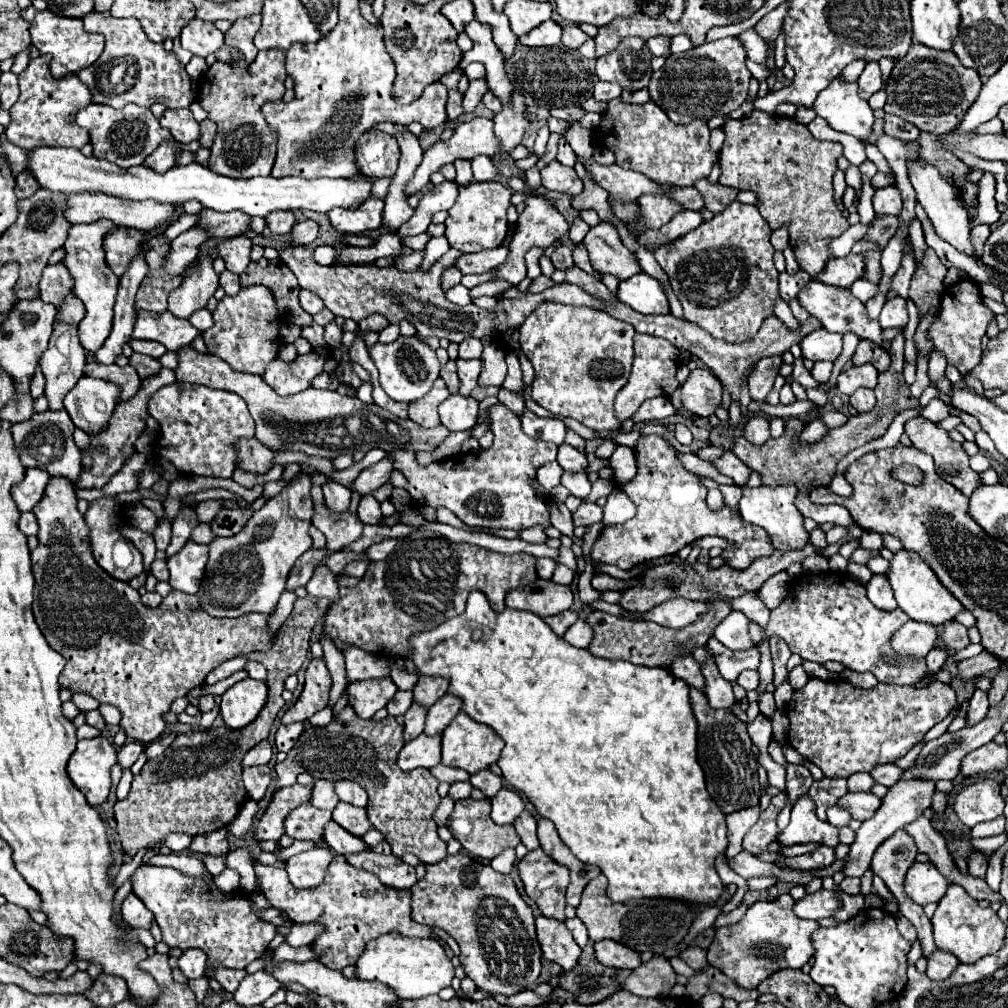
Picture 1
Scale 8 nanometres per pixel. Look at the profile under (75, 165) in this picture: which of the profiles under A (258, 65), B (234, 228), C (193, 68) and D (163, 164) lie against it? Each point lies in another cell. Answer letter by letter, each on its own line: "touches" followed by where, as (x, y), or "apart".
A: touches (233, 176)
B: touches (228, 211)
C: apart
D: touches (158, 171)

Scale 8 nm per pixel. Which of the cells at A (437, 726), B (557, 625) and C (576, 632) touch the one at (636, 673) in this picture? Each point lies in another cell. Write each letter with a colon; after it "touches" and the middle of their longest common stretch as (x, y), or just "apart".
A: touches (459, 697)
B: touches (550, 628)
C: touches (571, 645)

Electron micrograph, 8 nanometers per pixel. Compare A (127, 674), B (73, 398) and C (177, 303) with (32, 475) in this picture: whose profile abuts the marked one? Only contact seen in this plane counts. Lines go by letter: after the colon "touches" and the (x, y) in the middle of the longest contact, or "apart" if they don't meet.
A: touches (43, 493)
B: apart
C: apart

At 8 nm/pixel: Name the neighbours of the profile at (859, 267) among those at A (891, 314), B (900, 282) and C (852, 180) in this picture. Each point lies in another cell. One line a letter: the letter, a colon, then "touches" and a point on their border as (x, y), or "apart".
A: apart
B: apart
C: apart

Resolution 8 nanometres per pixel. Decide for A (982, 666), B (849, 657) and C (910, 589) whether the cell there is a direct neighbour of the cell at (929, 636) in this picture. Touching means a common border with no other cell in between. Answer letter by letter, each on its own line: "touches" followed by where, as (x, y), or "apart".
A: apart
B: touches (897, 651)
C: touches (925, 622)

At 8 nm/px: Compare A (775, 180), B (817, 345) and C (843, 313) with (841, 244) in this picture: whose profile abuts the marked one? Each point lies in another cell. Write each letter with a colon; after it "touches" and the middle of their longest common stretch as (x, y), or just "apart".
A: touches (833, 239)
B: apart
C: apart

